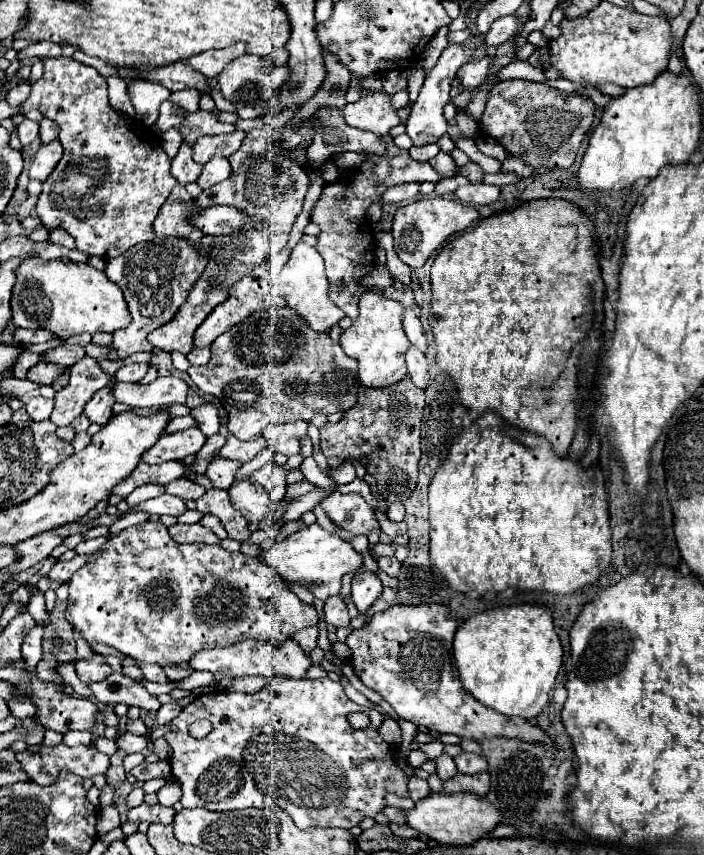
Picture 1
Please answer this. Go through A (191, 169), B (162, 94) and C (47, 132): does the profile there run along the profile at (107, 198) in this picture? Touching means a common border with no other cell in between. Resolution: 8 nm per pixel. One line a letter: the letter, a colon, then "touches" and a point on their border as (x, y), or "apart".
A: touches (170, 172)
B: touches (142, 126)
C: touches (53, 124)

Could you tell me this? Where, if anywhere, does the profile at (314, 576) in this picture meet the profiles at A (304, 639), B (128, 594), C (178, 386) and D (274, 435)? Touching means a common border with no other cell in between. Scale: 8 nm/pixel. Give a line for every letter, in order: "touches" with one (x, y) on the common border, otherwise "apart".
A: apart
B: touches (273, 568)
C: apart
D: apart

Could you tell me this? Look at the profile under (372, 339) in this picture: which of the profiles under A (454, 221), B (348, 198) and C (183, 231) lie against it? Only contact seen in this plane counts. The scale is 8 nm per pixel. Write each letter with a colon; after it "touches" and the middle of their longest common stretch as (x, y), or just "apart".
A: apart
B: touches (357, 305)
C: apart

